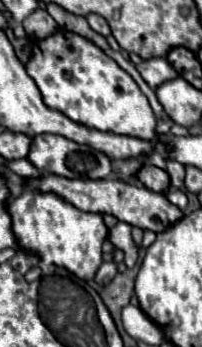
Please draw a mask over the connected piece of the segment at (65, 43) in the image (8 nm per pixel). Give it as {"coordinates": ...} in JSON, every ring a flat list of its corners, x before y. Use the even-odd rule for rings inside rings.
{"coordinates":[[57,29,55,35,33,41,33,55,27,63,29,77,37,83,49,109,61,111,75,123,115,135,129,135,143,141,155,139,157,119,137,83,109,55,85,37]]}

